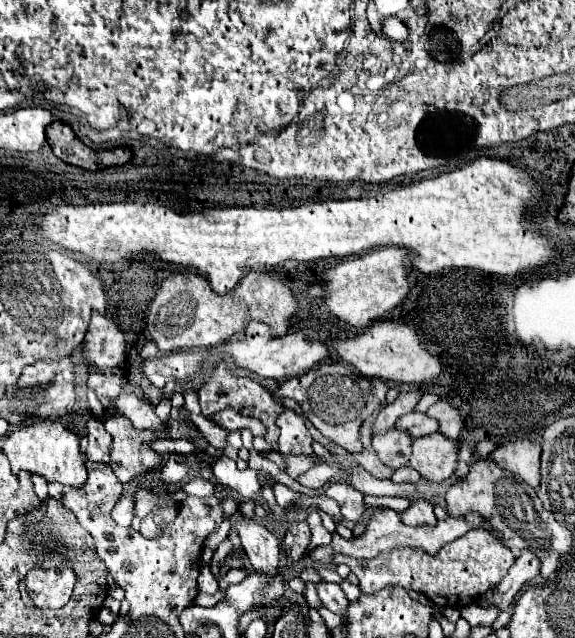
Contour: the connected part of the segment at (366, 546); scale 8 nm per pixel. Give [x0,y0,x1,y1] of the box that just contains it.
[309,508,489,564]

